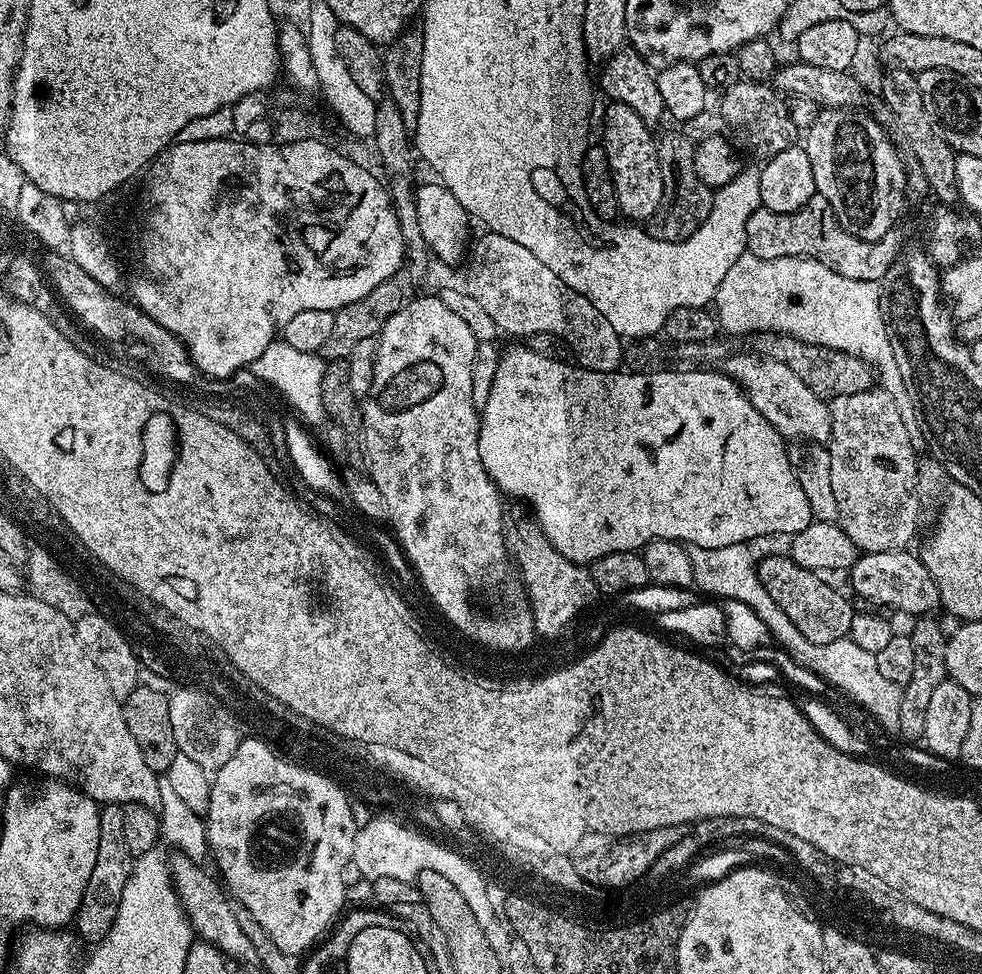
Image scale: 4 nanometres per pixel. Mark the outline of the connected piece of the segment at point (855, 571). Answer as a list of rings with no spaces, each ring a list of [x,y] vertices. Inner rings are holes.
[[[911,551],[898,552],[865,552],[857,555],[852,563],[852,588],[864,600],[869,600],[869,605],[889,604],[900,612],[916,612],[915,614],[928,614],[932,607],[940,604],[940,591],[936,579],[928,573],[928,567],[920,560],[919,555]]]

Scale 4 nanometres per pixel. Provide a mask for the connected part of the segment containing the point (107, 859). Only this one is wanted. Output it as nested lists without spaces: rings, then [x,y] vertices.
[[[118,804],[103,805],[98,826],[98,858],[94,862],[90,882],[86,882],[86,894],[82,894],[82,902],[78,906],[74,921],[75,931],[81,941],[99,942],[110,934],[114,918],[118,918],[124,902],[126,882],[132,873],[133,863],[130,845],[126,843],[126,814],[123,807]]]

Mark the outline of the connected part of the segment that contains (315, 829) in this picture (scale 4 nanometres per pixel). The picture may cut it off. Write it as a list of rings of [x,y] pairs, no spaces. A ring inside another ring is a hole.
[[[247,738],[241,739],[238,750],[234,750],[234,758],[230,758],[230,762],[226,762],[226,766],[218,769],[211,777],[211,781],[210,806],[206,813],[208,852],[216,859],[217,869],[215,868],[215,871],[222,881],[223,887],[231,893],[235,903],[246,906],[246,910],[250,910],[254,922],[258,922],[258,926],[262,926],[262,930],[266,930],[266,934],[270,934],[270,938],[274,938],[274,946],[278,946],[278,950],[282,950],[287,956],[293,958],[299,957],[299,952],[307,953],[329,931],[330,925],[341,915],[340,907],[344,904],[344,871],[352,864],[352,851],[358,831],[356,816],[352,813],[354,804],[349,793],[336,791],[332,784],[320,779],[320,776],[313,776],[298,768],[288,767],[288,764],[282,762],[282,758],[276,758],[273,751],[268,752],[264,743],[250,742]]]

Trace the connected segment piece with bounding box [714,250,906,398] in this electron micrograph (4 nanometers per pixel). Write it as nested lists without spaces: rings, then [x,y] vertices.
[[[745,250],[738,258],[738,262],[734,262],[730,270],[726,270],[726,278],[722,278],[722,286],[718,286],[714,315],[723,331],[725,328],[736,336],[744,336],[747,332],[786,332],[811,344],[825,344],[827,348],[860,356],[875,369],[884,391],[900,398],[903,397],[902,394],[905,395],[906,389],[902,370],[898,370],[898,358],[894,358],[894,346],[890,346],[890,334],[884,321],[884,308],[880,304],[881,291],[881,285],[877,281],[846,278],[846,274],[830,270],[830,266],[811,256],[762,258]]]

